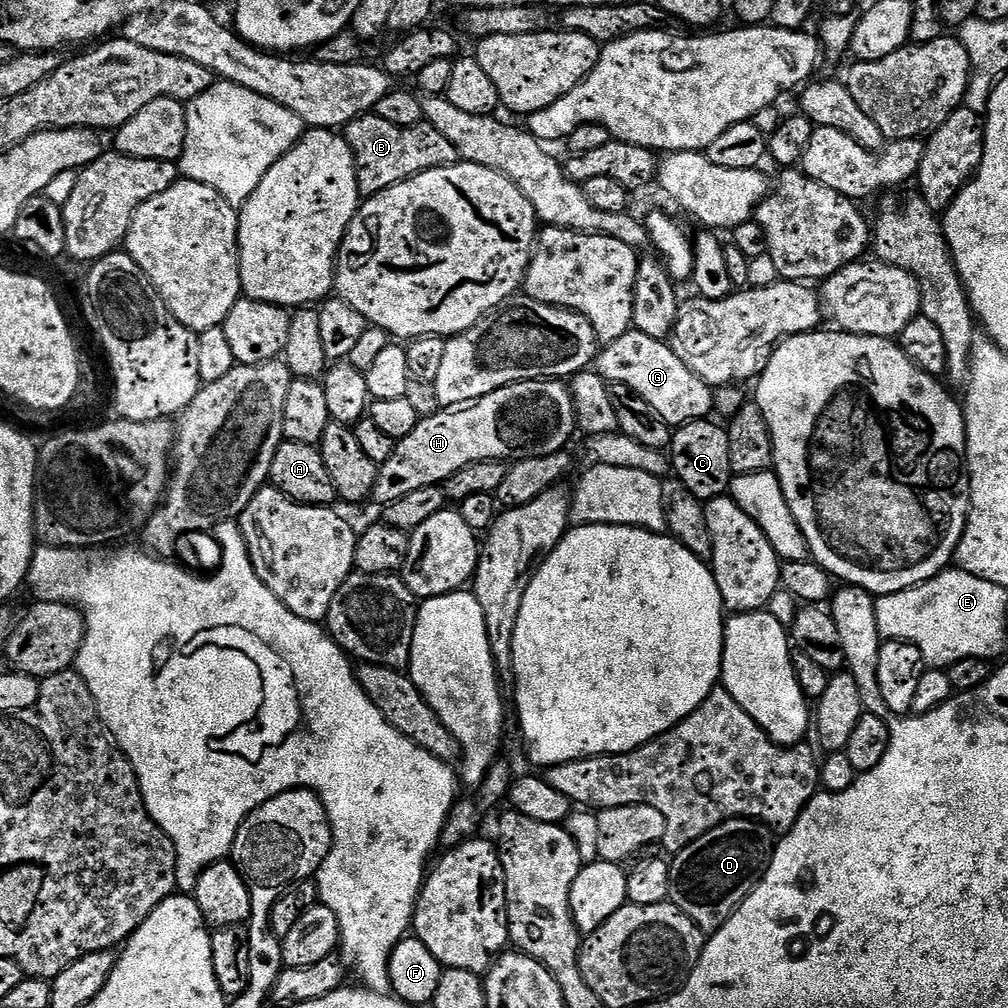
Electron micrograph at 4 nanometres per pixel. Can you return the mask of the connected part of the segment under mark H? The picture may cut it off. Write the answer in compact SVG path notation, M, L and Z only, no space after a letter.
M523 380L510 386L502 386L502 390L494 390L494 394L486 394L474 404L461 406L455 410L441 410L435 412L433 416L426 416L420 419L414 426L414 430L410 430L410 434L406 434L406 438L402 438L396 442L394 454L390 454L388 461L379 465L380 473L376 479L376 485L372 491L371 499L373 501L377 500L380 506L387 506L390 502L398 502L398 498L402 498L406 494L414 494L414 490L422 490L422 486L443 485L445 480L449 480L451 476L458 474L458 470L462 470L471 464L486 462L487 460L515 462L525 460L526 458L542 458L546 454L562 452L569 447L567 444L571 442L572 435L577 435L577 432L576 411L574 410L574 402L572 401L572 390L567 383L559 380Z

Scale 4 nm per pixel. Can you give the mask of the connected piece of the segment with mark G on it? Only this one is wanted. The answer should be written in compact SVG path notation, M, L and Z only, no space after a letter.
M629 330L618 338L618 342L603 345L594 361L594 368L609 385L629 388L670 425L707 420L713 415L714 389L702 382L702 378L698 378L698 374L694 374L678 354L674 354L671 343L650 338L650 334Z

